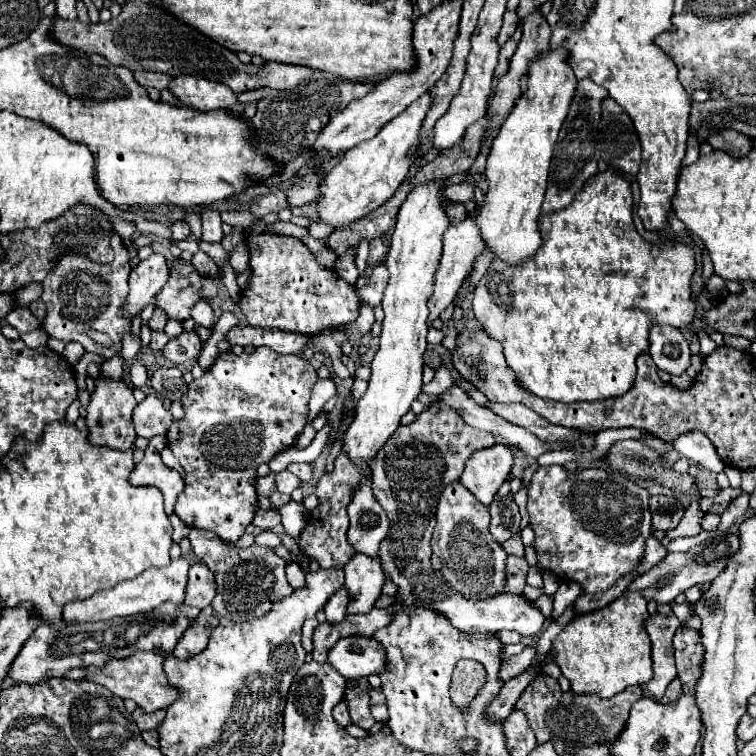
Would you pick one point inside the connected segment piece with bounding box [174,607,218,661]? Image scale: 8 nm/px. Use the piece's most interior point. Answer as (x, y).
(195, 640)

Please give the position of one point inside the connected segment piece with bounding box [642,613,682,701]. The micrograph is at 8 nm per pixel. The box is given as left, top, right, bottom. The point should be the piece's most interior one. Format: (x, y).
(660, 628)

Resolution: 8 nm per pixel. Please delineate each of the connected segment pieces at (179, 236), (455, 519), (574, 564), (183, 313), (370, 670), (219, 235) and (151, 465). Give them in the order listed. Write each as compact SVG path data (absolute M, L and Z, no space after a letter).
M178 221L178 223L172 225L172 241L174 241L174 243L186 239L188 235L190 235L190 227L188 227L186 221Z
M460 483L446 485L436 509L436 527L432 533L432 553L442 561L442 575L466 599L488 599L506 589L508 553L488 533L490 513Z
M562 465L538 467L528 489L528 515L536 533L534 549L542 567L552 571L560 581L576 581L584 593L608 591L620 577L634 573L642 563L646 539L652 533L648 499L648 491L638 487L636 481L610 469L592 467L568 473Z
M176 259L170 267L168 283L156 295L156 309L162 309L168 319L184 323L198 301L202 301L202 275L190 261Z
M360 635L340 639L328 653L328 661L346 679L380 675L388 665L384 647Z
M210 207L202 211L202 239L206 243L220 243L224 239L220 213Z
M156 435L150 439L148 449L144 459L134 467L132 475L130 475L130 483L132 485L152 485L158 487L164 495L164 507L166 513L172 515L174 513L174 503L176 497L182 493L184 489L184 479L180 477L178 471L166 467L160 459L160 451L166 447L166 437L164 435Z

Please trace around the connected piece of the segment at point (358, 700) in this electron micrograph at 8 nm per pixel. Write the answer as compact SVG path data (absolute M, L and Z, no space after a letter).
M346 689L346 697L348 701L348 709L350 709L350 717L352 717L352 723L362 727L362 729L370 729L376 721L370 713L370 707L368 707L368 693L356 693L354 689Z

